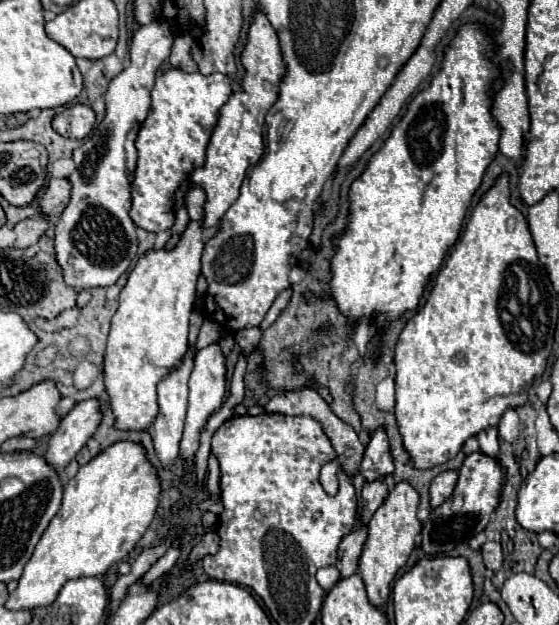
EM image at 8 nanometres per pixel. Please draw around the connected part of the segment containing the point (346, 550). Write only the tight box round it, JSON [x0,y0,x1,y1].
[337,522,367,578]

